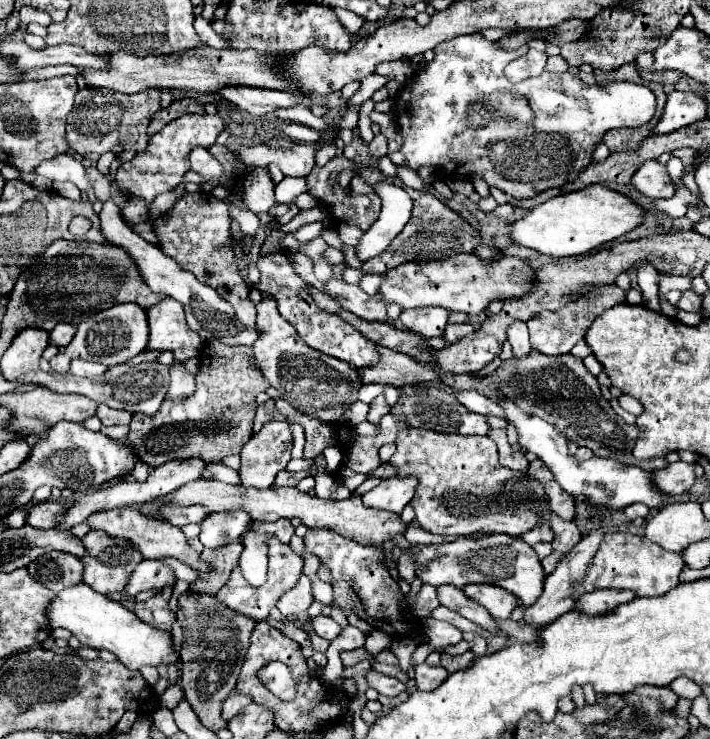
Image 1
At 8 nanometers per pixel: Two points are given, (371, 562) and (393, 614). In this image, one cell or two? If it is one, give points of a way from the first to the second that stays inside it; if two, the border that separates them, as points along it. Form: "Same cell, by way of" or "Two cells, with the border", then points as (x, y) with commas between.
Same cell, by way of (378, 577), (393, 613)

